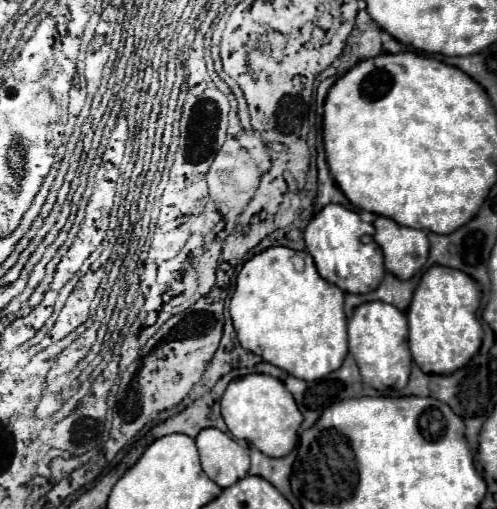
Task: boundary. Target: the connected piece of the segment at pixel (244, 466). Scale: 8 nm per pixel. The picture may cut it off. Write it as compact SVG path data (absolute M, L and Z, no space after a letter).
M204 428L196 436L200 462L204 472L220 488L228 488L248 474L250 456L248 448L242 448L228 434L218 428Z

